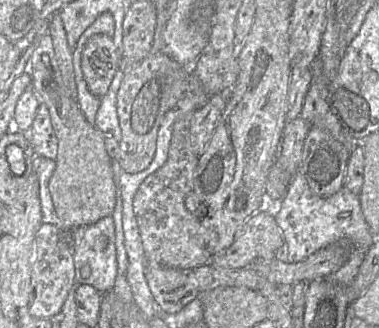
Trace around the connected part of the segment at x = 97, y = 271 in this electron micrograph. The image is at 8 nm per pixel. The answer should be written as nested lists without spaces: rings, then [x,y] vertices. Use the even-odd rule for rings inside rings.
[[[105,216],[90,225],[81,225],[71,229],[73,237],[73,257],[75,267],[75,284],[88,284],[100,293],[111,291],[118,273],[115,247],[115,225],[112,216]],[[89,265],[89,277],[81,276],[81,268]]]

